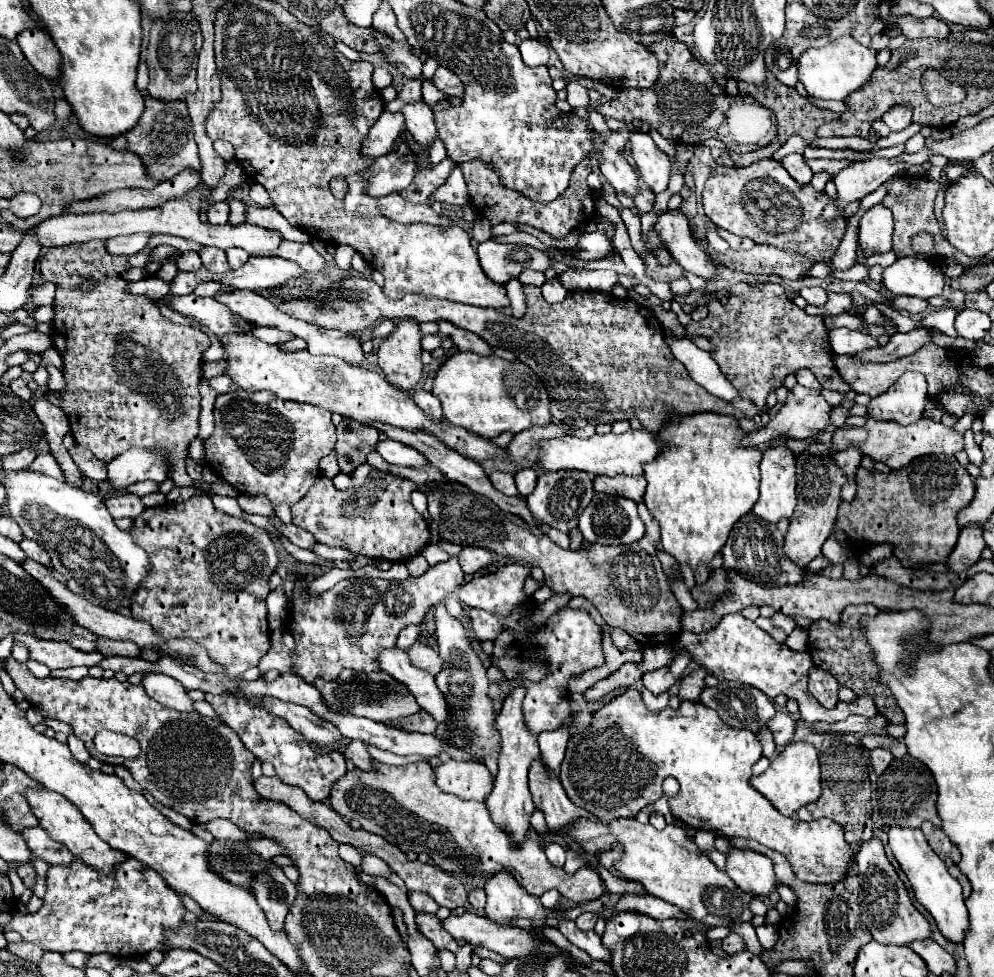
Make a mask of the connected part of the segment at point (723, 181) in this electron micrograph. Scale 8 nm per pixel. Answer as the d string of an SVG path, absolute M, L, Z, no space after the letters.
M701 144L694 148L694 155L711 168L711 176L703 190L705 216L719 228L725 228L737 236L749 236L757 244L771 244L787 252L803 252L815 262L829 260L843 234L845 220L837 218L829 224L821 224L819 216L829 202L825 192L815 192L811 184L795 182L789 172L777 160L759 160L747 168L717 166L710 148Z

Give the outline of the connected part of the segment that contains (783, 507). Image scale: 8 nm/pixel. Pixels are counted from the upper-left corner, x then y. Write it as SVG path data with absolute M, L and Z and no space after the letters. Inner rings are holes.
M783 444L769 446L761 460L761 496L753 506L755 516L769 524L777 524L781 518L791 518L797 506L795 494L795 458Z

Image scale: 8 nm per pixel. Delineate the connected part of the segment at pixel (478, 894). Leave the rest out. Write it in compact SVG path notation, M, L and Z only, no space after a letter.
M473 890L469 892L469 904L475 912L483 912L485 910L485 892L483 890Z

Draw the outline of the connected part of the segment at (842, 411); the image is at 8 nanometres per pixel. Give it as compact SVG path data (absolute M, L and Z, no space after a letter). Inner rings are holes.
M845 400L843 404L839 404L833 412L831 412L831 424L835 426L835 428L839 428L839 426L843 426L845 424L845 418L847 418L847 408L851 408L851 400Z

